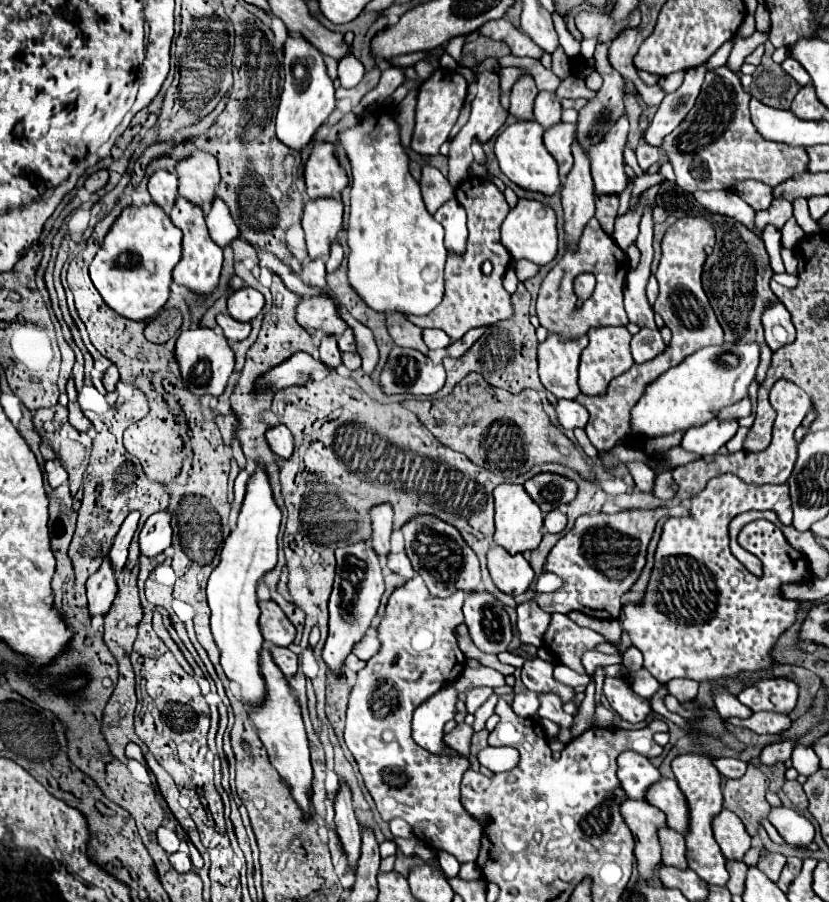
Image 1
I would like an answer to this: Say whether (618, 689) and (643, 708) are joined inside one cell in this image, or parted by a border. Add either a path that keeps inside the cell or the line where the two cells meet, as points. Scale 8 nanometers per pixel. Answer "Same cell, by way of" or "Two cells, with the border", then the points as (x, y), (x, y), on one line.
Same cell, by way of (630, 702)

